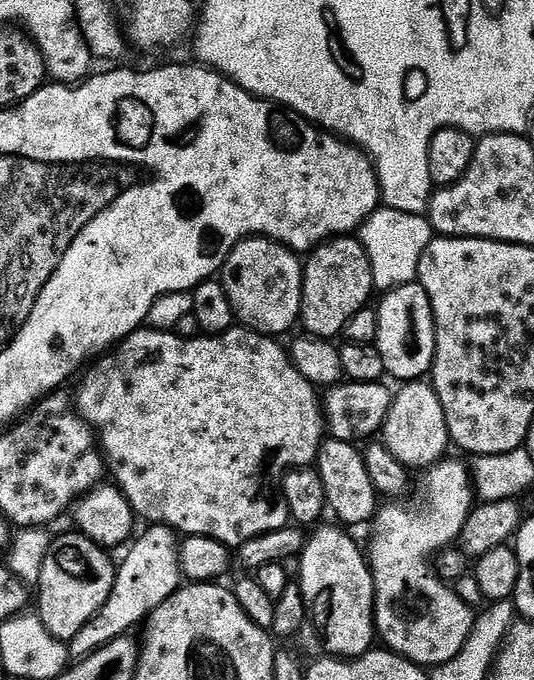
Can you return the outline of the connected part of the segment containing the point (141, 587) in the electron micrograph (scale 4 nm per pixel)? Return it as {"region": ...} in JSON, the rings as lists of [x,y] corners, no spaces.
{"region":[[[152,526],[140,537],[131,541],[132,549],[128,557],[118,564],[116,581],[109,600],[92,615],[82,630],[70,641],[70,652],[76,658],[83,658],[96,652],[111,640],[120,636],[127,636],[135,624],[143,625],[155,608],[162,606],[182,587],[182,573],[180,568],[180,549],[177,533],[167,526]]]}

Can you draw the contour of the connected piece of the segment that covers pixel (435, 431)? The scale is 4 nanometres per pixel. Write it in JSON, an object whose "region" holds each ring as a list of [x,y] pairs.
{"region":[[[408,382],[401,388],[404,389],[393,395],[392,405],[388,408],[382,429],[382,443],[405,468],[427,470],[445,459],[447,452],[444,451],[450,448],[442,402],[438,402],[438,394],[431,383]]]}

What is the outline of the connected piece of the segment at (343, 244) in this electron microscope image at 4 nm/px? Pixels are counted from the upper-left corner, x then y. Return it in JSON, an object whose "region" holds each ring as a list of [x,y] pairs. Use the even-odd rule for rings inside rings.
{"region":[[[351,235],[337,236],[317,247],[303,261],[304,285],[300,295],[299,323],[309,337],[336,338],[352,320],[364,312],[364,303],[374,293],[372,267],[359,239]],[[312,256],[312,257],[311,257]],[[309,258],[309,260],[307,260]]]}

